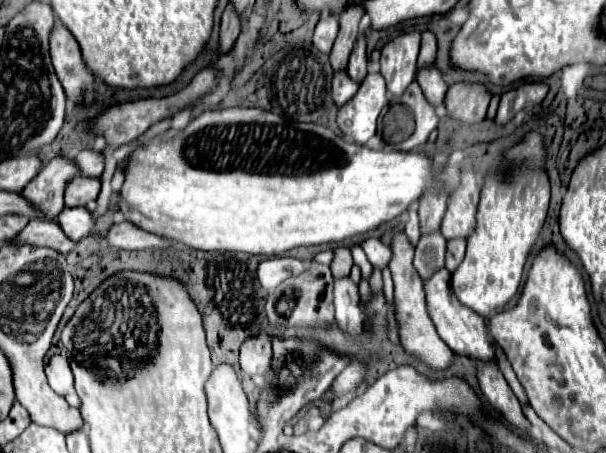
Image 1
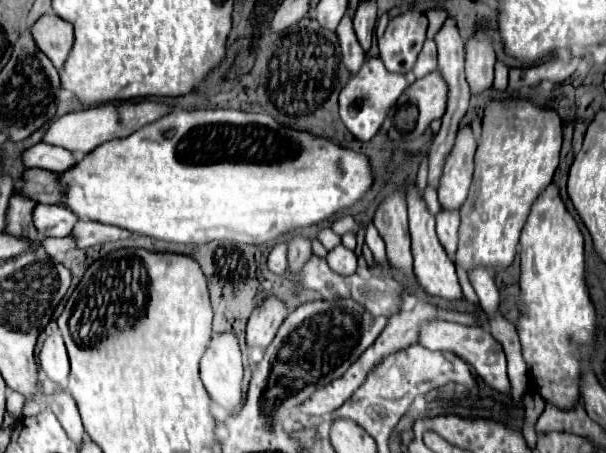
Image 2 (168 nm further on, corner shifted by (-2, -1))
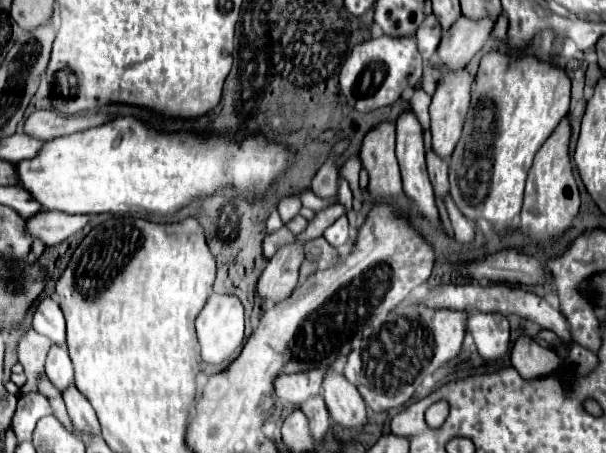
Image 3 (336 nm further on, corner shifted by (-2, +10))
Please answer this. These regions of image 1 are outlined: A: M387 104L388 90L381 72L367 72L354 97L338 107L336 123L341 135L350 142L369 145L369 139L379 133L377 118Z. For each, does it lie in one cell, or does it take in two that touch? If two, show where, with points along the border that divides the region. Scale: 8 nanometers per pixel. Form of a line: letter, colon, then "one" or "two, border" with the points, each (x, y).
A: one

